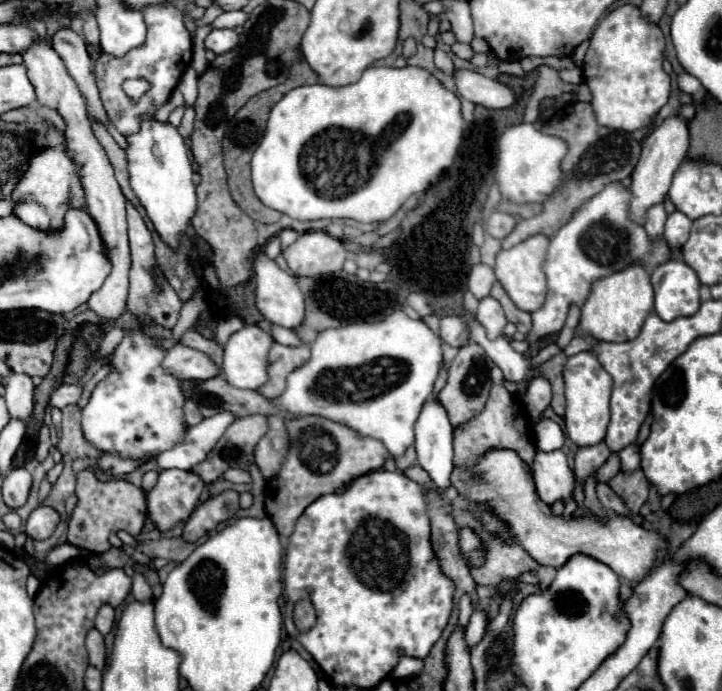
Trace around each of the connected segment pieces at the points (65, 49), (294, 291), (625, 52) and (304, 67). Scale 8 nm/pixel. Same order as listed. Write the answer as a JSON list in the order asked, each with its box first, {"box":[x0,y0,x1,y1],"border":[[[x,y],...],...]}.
[{"box":[53,28,107,124],"border":[[[59,28],[53,34],[53,48],[61,56],[61,60],[65,62],[71,78],[77,82],[81,94],[85,96],[89,116],[99,120],[101,124],[105,124],[107,114],[103,110],[99,90],[95,86],[95,76],[91,72],[93,60],[89,58],[85,40],[77,32],[73,32],[71,28]]]},{"box":[253,252,305,328],"border":[[[259,252],[255,256],[255,262],[253,262],[253,268],[255,268],[255,280],[257,280],[257,310],[273,324],[277,326],[283,326],[283,328],[297,328],[303,324],[305,320],[305,302],[303,302],[303,294],[301,290],[297,288],[297,282],[295,282],[295,276],[283,272],[273,260],[265,258],[263,252]]]},{"box":[583,6,671,132],"border":[[[619,6],[615,8],[605,20],[601,20],[597,24],[597,28],[593,30],[591,36],[591,44],[589,50],[585,54],[585,62],[583,62],[583,78],[585,84],[589,86],[589,90],[593,92],[593,110],[597,120],[613,130],[627,130],[633,132],[645,124],[649,124],[651,116],[659,112],[659,108],[667,102],[669,98],[669,88],[671,88],[671,78],[663,72],[663,34],[659,30],[659,26],[649,26],[649,22],[645,22],[641,18],[639,8],[635,6]]]},{"box":[223,60,319,224],"border":[[[305,60],[297,62],[289,74],[289,78],[281,84],[281,86],[275,86],[275,88],[269,88],[257,96],[253,96],[237,114],[235,118],[231,120],[229,128],[227,128],[227,134],[225,134],[225,140],[223,140],[223,154],[225,154],[225,170],[227,170],[227,176],[229,176],[229,190],[231,190],[231,196],[233,200],[237,202],[237,206],[255,222],[263,222],[263,224],[273,224],[281,218],[281,212],[277,210],[271,210],[267,208],[255,194],[253,194],[253,186],[251,186],[251,170],[249,170],[249,162],[251,162],[251,156],[255,152],[255,148],[259,146],[261,142],[261,136],[263,136],[263,130],[265,130],[265,124],[267,124],[267,116],[269,116],[269,110],[293,88],[299,88],[299,86],[305,86],[305,84],[317,84],[319,78],[317,74],[313,74],[313,70],[309,68],[309,64]]]}]

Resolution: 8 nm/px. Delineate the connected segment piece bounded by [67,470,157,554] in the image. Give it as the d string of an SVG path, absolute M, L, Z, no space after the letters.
M83 470L77 474L77 486L121 486L121 490L113 490L113 494L75 494L77 504L69 520L69 532L67 532L67 542L73 546L79 546L83 550L89 550L93 554L103 554L111 548L109 544L109 534L117 530L125 530L133 536L139 536L143 522L145 522L145 512L147 512L147 492L155 486L157 482L157 472L147 472L143 476L143 488L133 486L131 482L125 480L109 480L109 482L99 482L93 474L93 470Z

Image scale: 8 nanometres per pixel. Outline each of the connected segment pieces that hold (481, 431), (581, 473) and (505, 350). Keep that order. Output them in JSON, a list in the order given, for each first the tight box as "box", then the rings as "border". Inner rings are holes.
[{"box":[453,366,535,468],"border":[[[497,366],[491,370],[491,380],[493,380],[493,386],[491,386],[491,394],[489,394],[489,402],[487,402],[485,410],[477,418],[473,418],[473,422],[467,422],[465,426],[455,428],[455,432],[453,432],[453,448],[455,448],[453,462],[457,468],[473,468],[475,464],[479,464],[479,460],[489,450],[513,450],[519,454],[519,458],[523,462],[529,462],[529,468],[533,468],[535,444],[533,444],[533,436],[529,430],[529,422],[521,414],[521,410],[515,410],[513,394],[503,388]]]},{"box":[573,444,611,486],"border":[[[597,444],[597,446],[589,446],[589,448],[579,448],[577,456],[575,456],[575,466],[573,466],[577,484],[583,486],[587,476],[597,472],[607,462],[609,456],[611,456],[611,450],[605,444]]]},{"box":[469,320,529,384],"border":[[[469,320],[469,330],[471,330],[473,342],[477,342],[479,346],[483,346],[485,352],[489,354],[489,358],[503,370],[505,380],[515,382],[515,384],[527,382],[529,362],[527,362],[525,356],[521,356],[519,352],[515,352],[511,348],[509,338],[501,336],[497,340],[489,340],[485,336],[485,330],[481,330],[481,324],[477,320]]]}]

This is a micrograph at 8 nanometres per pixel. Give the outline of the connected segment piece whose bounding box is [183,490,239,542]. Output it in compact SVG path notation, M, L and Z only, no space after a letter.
M227 490L225 494L211 496L209 500L201 502L197 510L191 514L191 518L185 522L183 528L183 540L197 542L207 532L215 530L221 522L227 522L235 516L239 510L239 494L233 490Z

